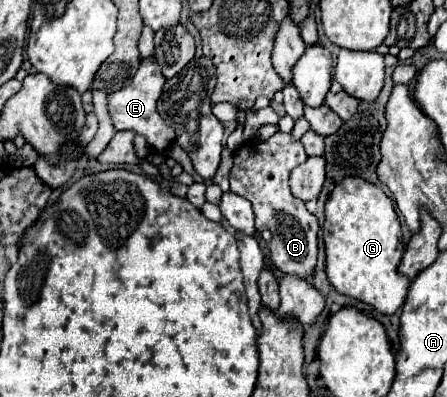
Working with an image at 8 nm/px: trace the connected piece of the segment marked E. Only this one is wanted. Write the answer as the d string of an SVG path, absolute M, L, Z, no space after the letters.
M147 58L141 62L141 66L139 66L139 70L137 70L137 74L129 86L125 86L117 92L111 92L107 96L107 112L111 116L113 128L115 130L131 130L135 134L145 136L147 144L155 152L165 152L175 140L173 128L157 112L157 100L161 96L163 84L165 84L165 76L161 74L161 68L157 66L157 62L153 58Z

